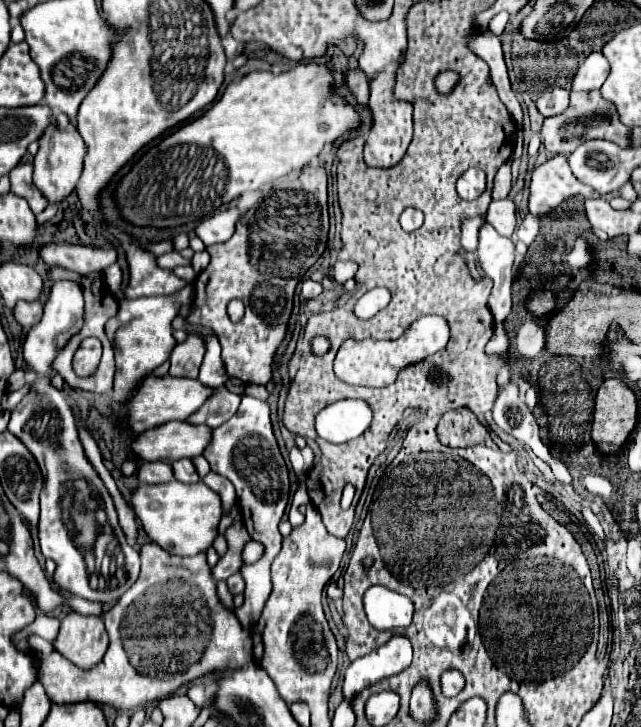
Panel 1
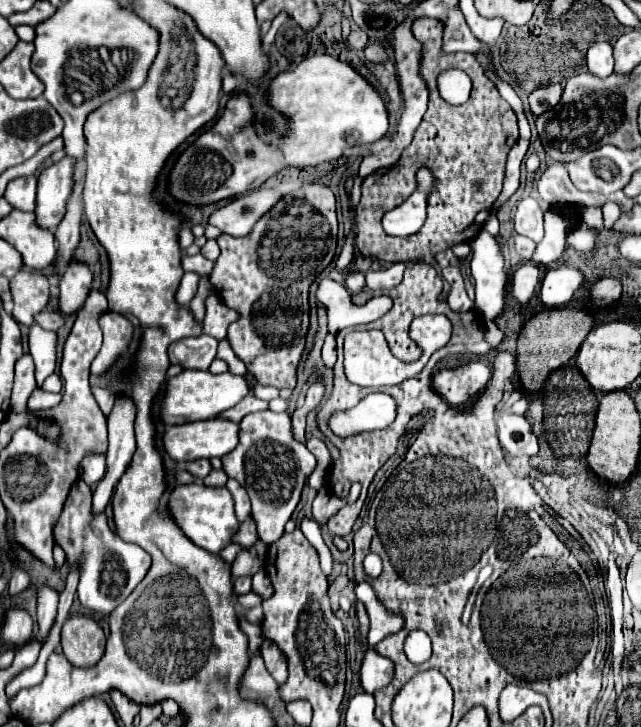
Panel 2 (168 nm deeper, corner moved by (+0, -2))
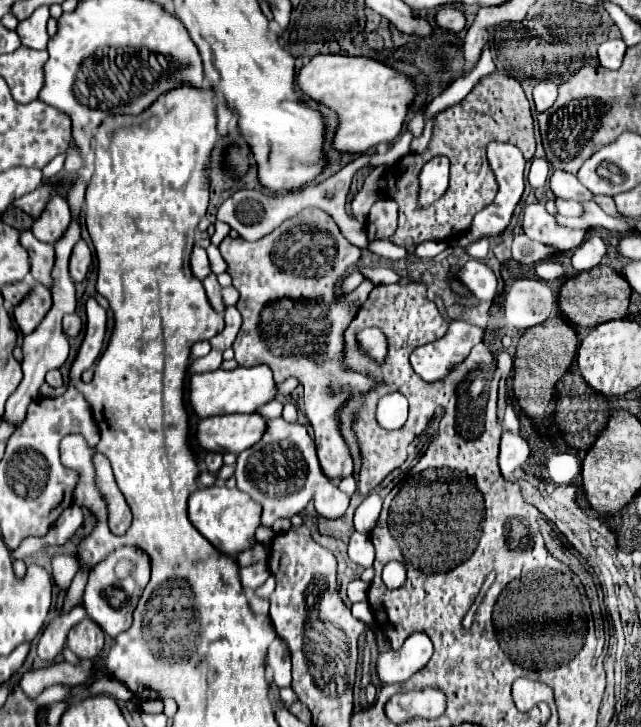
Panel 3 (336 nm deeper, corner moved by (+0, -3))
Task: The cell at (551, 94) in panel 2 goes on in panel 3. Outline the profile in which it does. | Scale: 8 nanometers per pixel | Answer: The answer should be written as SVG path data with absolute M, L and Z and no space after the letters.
M538 82L534 86L534 102L536 102L536 110L548 110L558 94L558 86L554 82Z

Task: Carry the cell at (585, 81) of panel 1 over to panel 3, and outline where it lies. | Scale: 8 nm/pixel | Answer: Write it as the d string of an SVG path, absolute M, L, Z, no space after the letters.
M608 40L608 42L600 44L598 58L604 68L616 70L624 58L624 40Z

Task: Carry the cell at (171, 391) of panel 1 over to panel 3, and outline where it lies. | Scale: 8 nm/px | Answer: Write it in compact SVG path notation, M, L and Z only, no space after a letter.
M258 364L252 368L238 366L236 370L214 370L206 374L190 376L190 406L192 412L200 418L232 414L232 412L254 412L260 406L268 404L278 396L278 388L274 376L266 364Z

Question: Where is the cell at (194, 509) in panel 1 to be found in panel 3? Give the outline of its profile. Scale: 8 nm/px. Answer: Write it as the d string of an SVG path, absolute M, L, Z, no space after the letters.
M216 484L212 488L196 490L188 500L188 516L194 528L220 552L232 556L244 552L256 544L256 528L260 526L262 506L254 502L250 496L240 492L238 488L230 490L224 484Z

